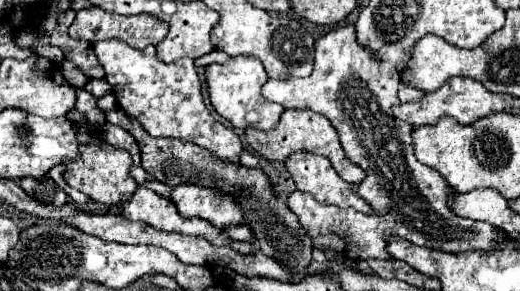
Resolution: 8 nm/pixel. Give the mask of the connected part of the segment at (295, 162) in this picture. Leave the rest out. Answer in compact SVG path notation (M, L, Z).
M297 152L291 154L289 160L285 160L285 166L295 180L297 190L313 194L319 202L325 204L335 204L341 208L353 206L359 212L371 214L371 206L355 194L355 186L339 178L339 174L325 156Z

